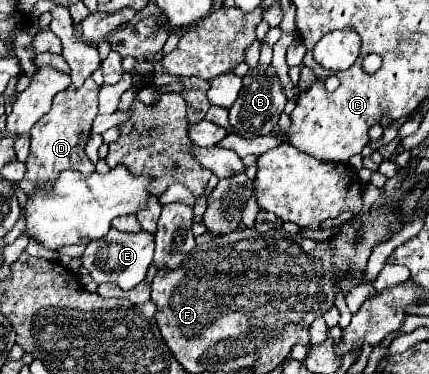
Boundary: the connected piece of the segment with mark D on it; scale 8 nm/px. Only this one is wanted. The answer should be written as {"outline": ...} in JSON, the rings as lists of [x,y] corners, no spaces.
{"outline":[[[88,79],[84,87],[66,89],[56,95],[48,115],[44,115],[36,123],[36,127],[32,127],[32,145],[26,159],[26,173],[16,183],[18,189],[22,189],[24,193],[32,193],[42,181],[54,181],[62,169],[74,169],[86,175],[94,171],[92,161],[84,153],[84,147],[90,137],[92,121],[98,115],[98,91],[100,87],[92,79]]]}

